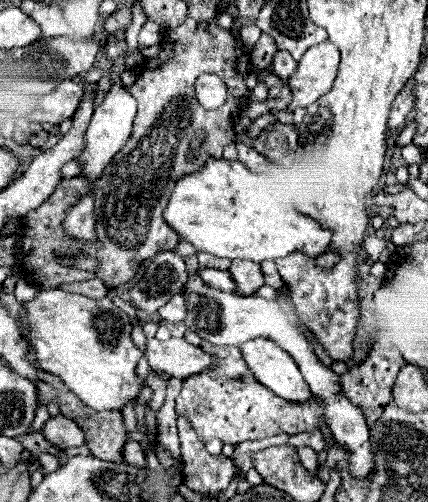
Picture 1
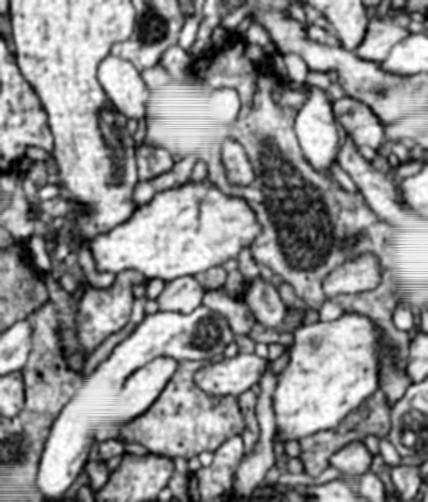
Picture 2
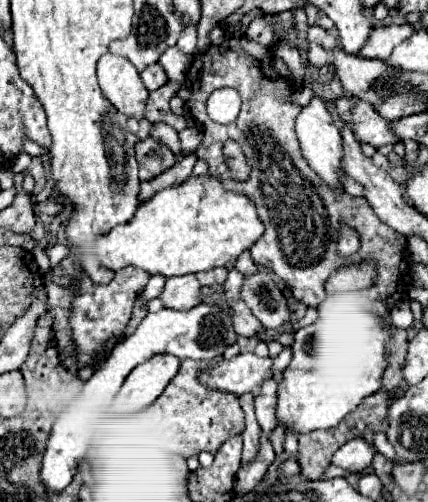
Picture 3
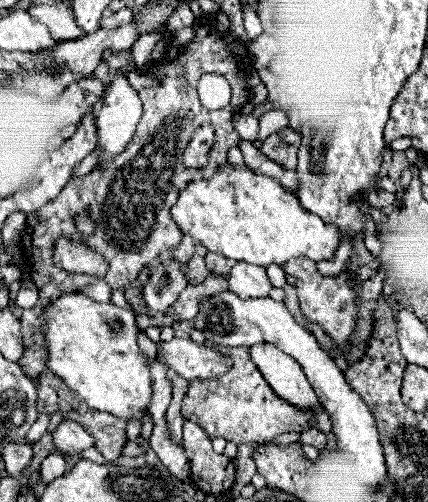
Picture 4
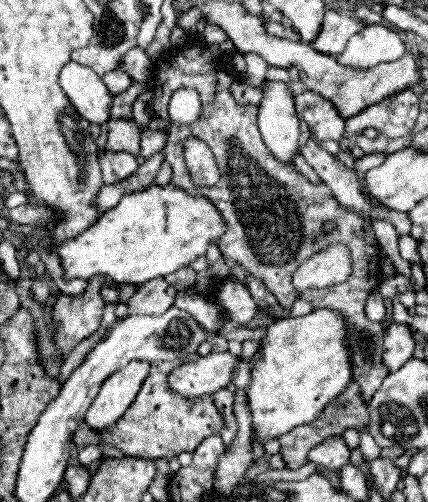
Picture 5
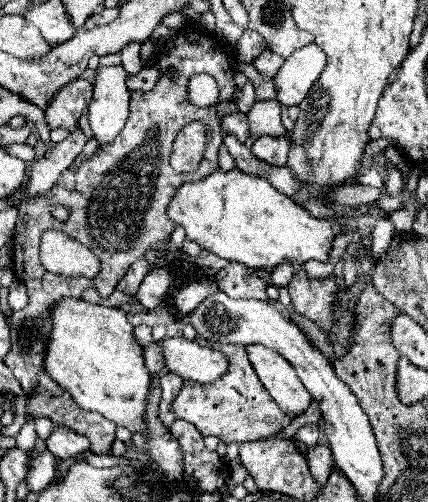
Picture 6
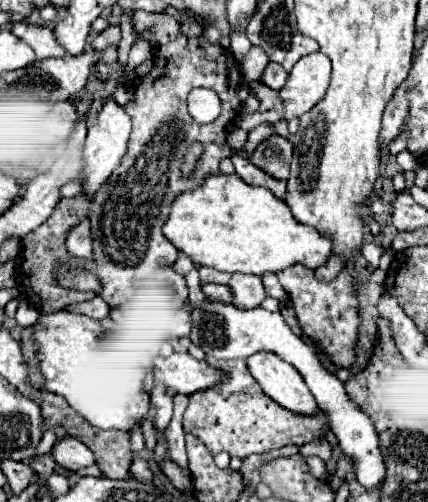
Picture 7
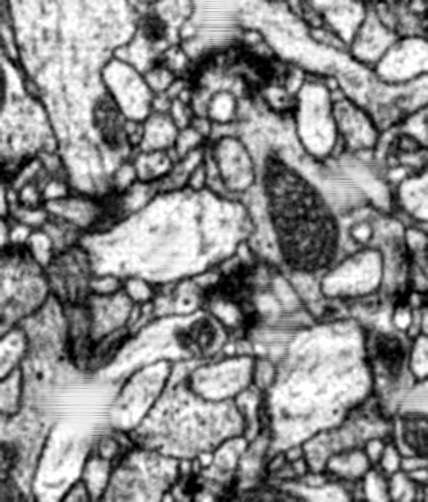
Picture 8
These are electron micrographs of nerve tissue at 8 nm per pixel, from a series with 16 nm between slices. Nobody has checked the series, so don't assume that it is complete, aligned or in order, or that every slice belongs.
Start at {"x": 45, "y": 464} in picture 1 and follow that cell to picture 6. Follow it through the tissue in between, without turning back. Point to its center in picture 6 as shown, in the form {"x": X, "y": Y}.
{"x": 41, "y": 475}

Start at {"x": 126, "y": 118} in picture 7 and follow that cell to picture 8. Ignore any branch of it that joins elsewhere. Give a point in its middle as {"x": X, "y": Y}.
{"x": 314, "y": 120}

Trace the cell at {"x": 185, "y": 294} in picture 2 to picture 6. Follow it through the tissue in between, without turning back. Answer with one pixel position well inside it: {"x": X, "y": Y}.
{"x": 234, "y": 281}

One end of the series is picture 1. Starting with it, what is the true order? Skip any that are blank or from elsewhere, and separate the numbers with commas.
1, 7, 3, 4, 2, 5, 6, 8

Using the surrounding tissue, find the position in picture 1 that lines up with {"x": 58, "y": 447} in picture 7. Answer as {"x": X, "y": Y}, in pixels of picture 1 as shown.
{"x": 50, "y": 426}

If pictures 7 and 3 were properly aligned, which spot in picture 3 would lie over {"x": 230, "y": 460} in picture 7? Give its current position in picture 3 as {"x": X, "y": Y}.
{"x": 197, "y": 460}

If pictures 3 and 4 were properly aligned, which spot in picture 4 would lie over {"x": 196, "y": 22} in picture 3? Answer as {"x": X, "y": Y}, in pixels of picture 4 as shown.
{"x": 244, "y": 9}

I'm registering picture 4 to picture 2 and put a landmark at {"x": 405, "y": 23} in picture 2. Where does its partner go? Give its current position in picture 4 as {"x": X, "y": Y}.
{"x": 35, "y": 2}

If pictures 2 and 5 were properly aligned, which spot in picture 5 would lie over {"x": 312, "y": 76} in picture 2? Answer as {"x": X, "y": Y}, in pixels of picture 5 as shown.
{"x": 272, "y": 71}

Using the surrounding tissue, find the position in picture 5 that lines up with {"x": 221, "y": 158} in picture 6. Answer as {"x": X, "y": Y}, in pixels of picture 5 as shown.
{"x": 167, "y": 175}

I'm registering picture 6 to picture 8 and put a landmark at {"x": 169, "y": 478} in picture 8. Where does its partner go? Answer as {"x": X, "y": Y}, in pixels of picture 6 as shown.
{"x": 247, "y": 463}

